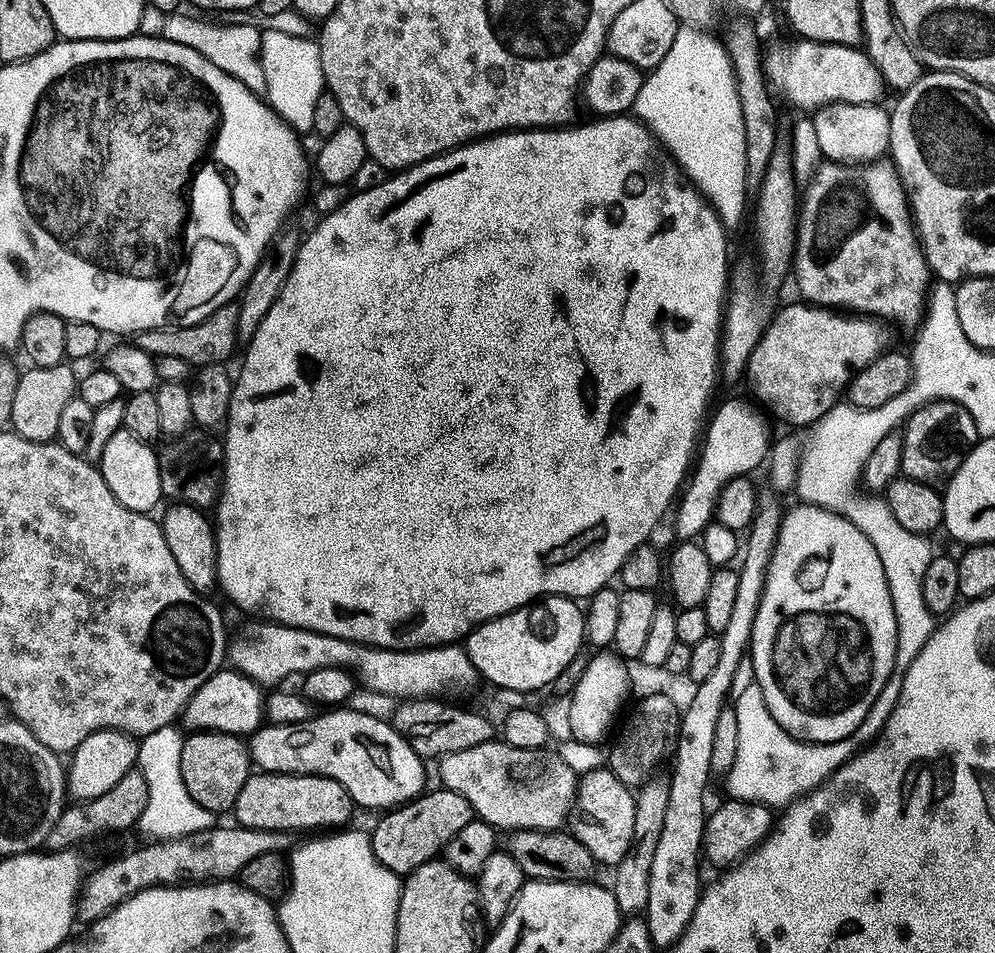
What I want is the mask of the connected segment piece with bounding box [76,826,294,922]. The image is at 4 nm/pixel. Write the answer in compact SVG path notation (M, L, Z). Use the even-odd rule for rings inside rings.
M213 826L201 832L190 833L176 839L155 839L144 842L141 848L120 856L104 865L92 877L83 881L80 895L76 897L76 920L95 922L107 912L117 908L123 900L157 886L183 886L207 884L218 880L232 880L248 862L262 854L287 853L293 847L290 832L271 832L257 828L220 828Z

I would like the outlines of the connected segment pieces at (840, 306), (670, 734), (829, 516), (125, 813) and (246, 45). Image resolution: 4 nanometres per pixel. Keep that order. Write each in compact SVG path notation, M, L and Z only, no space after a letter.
M835 162L817 164L816 171L808 177L803 185L802 199L798 204L798 215L794 220L794 251L790 261L790 272L791 275L796 275L796 288L804 295L801 297L809 304L875 318L880 322L889 320L890 323L897 324L900 328L919 329L924 319L926 301L930 296L930 269L924 258L924 252L920 249L920 242L910 215L908 197L904 195L904 187L900 184L900 175L891 162L872 162L867 166Z
M652 692L636 704L636 709L628 716L628 721L620 728L612 749L607 749L606 764L617 778L629 786L641 786L647 783L652 772L671 753L674 739L679 730L680 708L664 692Z
M797 503L797 508L792 508L783 513L783 520L780 523L780 533L777 535L777 542L773 548L773 554L770 558L768 572L765 575L764 589L761 592L760 604L757 607L757 614L754 618L753 634L750 645L750 660L752 658L752 672L754 675L754 683L762 690L766 706L770 710L770 714L778 722L778 726L782 726L792 736L797 736L799 740L809 740L811 744L825 744L826 742L838 742L839 740L847 740L860 728L860 723L867 718L872 712L872 707L876 704L879 696L885 695L884 687L886 682L892 677L894 671L894 658L896 657L896 619L894 618L894 606L890 602L890 586L886 586L886 570L882 570L882 558L878 558L878 550L874 550L874 546L870 546L870 538L866 538L866 534L862 534L862 530L858 530L858 526L854 526L854 522L850 522L838 512L832 512L829 508L821 508L818 504Z
M133 770L118 778L117 784L110 786L106 794L98 794L93 800L72 802L65 807L64 813L54 822L54 830L50 830L46 841L53 852L75 849L75 844L100 836L103 832L124 832L127 828L135 829L147 808L146 778L138 770Z
M165 15L163 39L178 42L178 46L190 46L190 50L198 50L202 58L210 58L210 62L214 62L218 70L230 74L230 78L238 78L238 82L242 82L242 86L246 86L251 92L264 93L266 74L262 74L260 61L261 29L256 29L252 24L211 24L196 16L180 15Z

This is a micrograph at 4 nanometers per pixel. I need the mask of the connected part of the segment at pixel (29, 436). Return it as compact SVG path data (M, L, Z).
M63 362L41 368L28 366L20 372L18 386L14 386L14 402L10 405L10 428L30 442L47 444L56 440L58 421L67 403L78 394L78 372Z

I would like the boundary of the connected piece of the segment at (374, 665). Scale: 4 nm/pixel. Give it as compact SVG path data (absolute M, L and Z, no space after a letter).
M265 623L260 627L260 638L242 638L228 648L231 667L264 688L274 688L296 673L305 676L309 672L326 668L347 668L354 671L361 687L384 696L397 696L403 702L409 698L436 698L440 692L468 692L478 681L474 662L467 651L456 644L438 648L374 648L356 644L351 640L334 638L316 631Z

